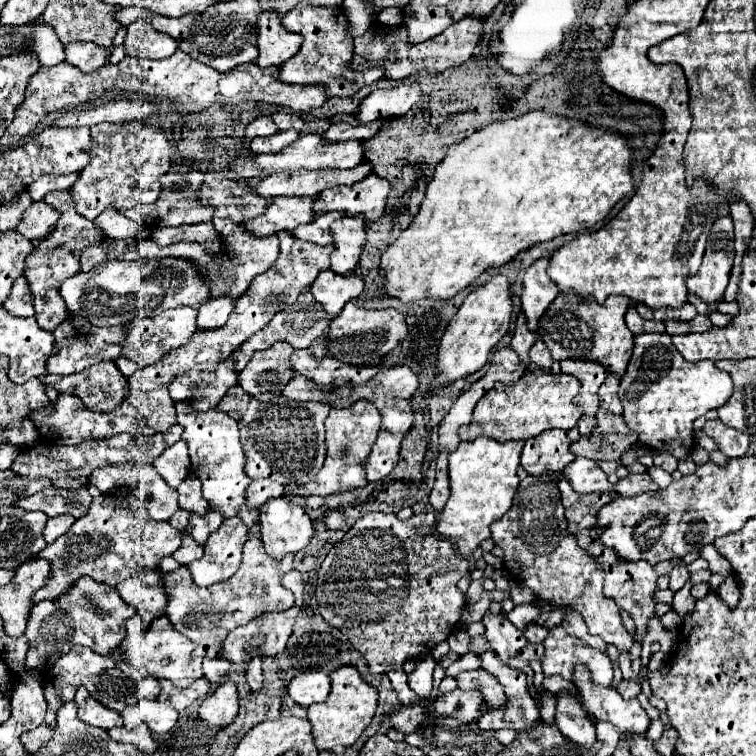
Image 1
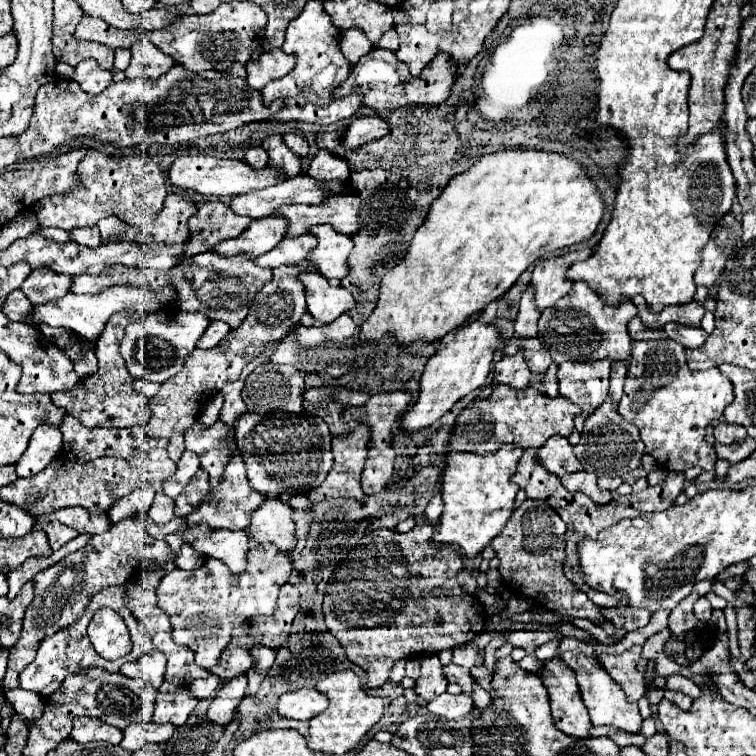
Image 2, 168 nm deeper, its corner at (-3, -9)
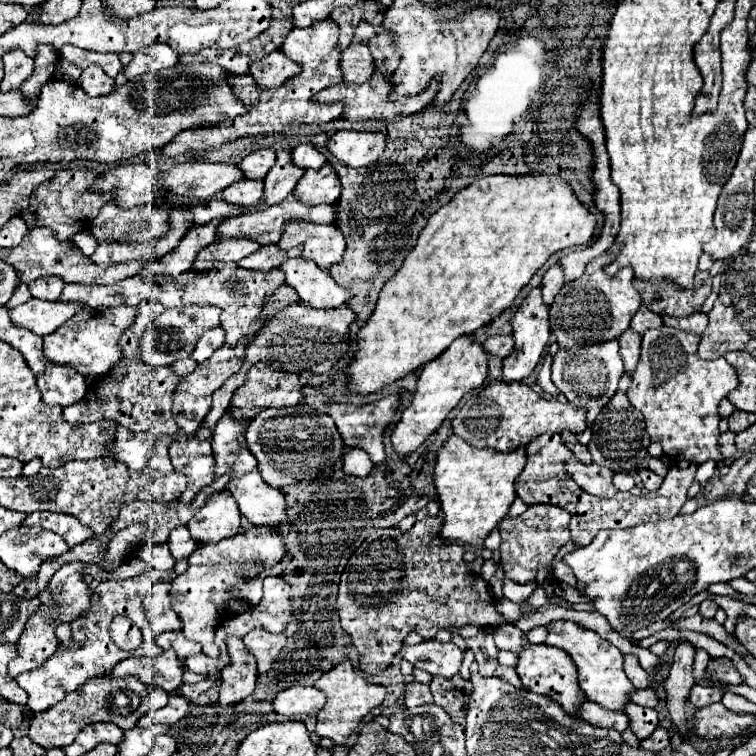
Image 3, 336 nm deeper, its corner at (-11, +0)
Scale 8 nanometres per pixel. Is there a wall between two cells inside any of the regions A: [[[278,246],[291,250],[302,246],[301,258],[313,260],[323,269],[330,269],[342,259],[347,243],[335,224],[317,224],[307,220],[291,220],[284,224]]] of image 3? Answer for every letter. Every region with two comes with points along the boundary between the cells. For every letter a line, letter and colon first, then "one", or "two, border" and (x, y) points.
A: one

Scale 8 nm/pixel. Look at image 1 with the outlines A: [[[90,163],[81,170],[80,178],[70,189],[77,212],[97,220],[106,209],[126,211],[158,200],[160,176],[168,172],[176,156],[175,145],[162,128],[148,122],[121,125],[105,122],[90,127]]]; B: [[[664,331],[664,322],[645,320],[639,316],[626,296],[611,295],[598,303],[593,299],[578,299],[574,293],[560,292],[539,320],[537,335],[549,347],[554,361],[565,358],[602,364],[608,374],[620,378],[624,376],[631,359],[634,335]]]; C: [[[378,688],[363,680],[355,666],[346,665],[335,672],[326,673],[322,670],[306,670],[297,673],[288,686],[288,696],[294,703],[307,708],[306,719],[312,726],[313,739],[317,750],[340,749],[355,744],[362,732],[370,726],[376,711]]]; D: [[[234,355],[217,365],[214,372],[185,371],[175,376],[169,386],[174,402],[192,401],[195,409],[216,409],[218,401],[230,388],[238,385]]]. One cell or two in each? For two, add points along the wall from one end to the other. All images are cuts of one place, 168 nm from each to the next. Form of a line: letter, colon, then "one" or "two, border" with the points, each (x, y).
A: one
B: two, border (630, 303), (627, 306), (624, 321), (633, 335)
C: two, border (328, 673), (330, 689), (327, 697), (321, 702), (311, 703), (306, 707)
D: one

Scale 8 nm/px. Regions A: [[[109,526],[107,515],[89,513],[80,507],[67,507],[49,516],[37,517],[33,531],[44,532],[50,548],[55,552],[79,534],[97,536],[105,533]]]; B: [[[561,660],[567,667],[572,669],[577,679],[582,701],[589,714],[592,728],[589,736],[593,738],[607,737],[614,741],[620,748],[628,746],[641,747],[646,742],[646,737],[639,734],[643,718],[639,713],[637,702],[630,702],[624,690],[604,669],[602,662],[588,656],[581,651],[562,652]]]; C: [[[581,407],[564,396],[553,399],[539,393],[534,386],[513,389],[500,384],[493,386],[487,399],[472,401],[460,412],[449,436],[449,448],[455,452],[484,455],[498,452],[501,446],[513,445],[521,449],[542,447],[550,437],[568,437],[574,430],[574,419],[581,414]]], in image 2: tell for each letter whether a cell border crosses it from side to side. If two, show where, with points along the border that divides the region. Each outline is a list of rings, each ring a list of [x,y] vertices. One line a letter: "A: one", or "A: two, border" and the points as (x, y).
A: two, border (37, 521), (56, 519), (73, 528), (78, 534)
B: two, border (592, 726), (611, 725), (629, 732), (638, 733)
C: one

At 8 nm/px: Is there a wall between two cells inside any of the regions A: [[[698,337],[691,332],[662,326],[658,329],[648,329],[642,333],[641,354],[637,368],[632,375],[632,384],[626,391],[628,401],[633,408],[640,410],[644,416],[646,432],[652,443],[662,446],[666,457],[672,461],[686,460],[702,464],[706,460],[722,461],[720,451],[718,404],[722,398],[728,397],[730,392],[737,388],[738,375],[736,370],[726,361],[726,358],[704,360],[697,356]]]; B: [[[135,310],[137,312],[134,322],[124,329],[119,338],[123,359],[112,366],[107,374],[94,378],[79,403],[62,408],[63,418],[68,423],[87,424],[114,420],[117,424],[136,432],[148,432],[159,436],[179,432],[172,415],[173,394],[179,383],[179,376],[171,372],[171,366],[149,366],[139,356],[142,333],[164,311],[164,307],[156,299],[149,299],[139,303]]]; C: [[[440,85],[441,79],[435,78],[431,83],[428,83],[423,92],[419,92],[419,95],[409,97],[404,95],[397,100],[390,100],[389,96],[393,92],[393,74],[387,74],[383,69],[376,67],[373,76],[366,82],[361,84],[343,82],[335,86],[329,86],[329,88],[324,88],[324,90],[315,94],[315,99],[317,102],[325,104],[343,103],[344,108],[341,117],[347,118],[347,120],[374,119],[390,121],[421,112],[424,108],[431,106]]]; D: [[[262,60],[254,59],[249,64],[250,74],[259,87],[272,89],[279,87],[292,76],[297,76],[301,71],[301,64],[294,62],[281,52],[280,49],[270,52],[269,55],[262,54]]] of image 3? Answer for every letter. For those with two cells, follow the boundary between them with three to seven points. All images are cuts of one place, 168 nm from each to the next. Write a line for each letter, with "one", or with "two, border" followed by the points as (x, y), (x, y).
A: one
B: one
C: one
D: one

